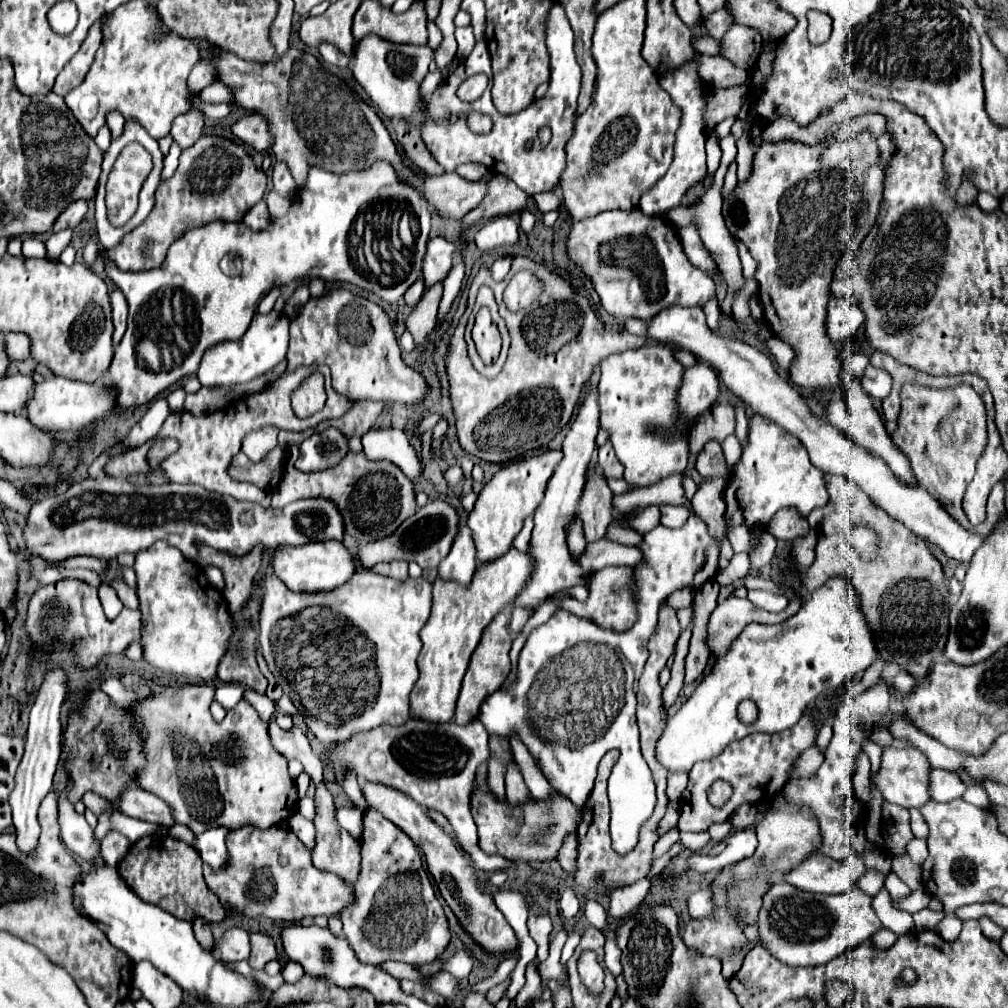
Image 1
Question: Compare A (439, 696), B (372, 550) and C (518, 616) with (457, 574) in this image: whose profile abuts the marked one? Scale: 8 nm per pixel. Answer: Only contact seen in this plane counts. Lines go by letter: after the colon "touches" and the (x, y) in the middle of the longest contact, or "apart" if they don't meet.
A: touches (460, 583)
B: touches (452, 542)
C: apart

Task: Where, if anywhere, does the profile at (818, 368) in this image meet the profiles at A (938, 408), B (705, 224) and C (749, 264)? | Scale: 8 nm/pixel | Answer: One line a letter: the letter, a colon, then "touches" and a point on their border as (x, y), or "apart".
A: touches (906, 457)
B: touches (724, 220)
C: touches (749, 254)

